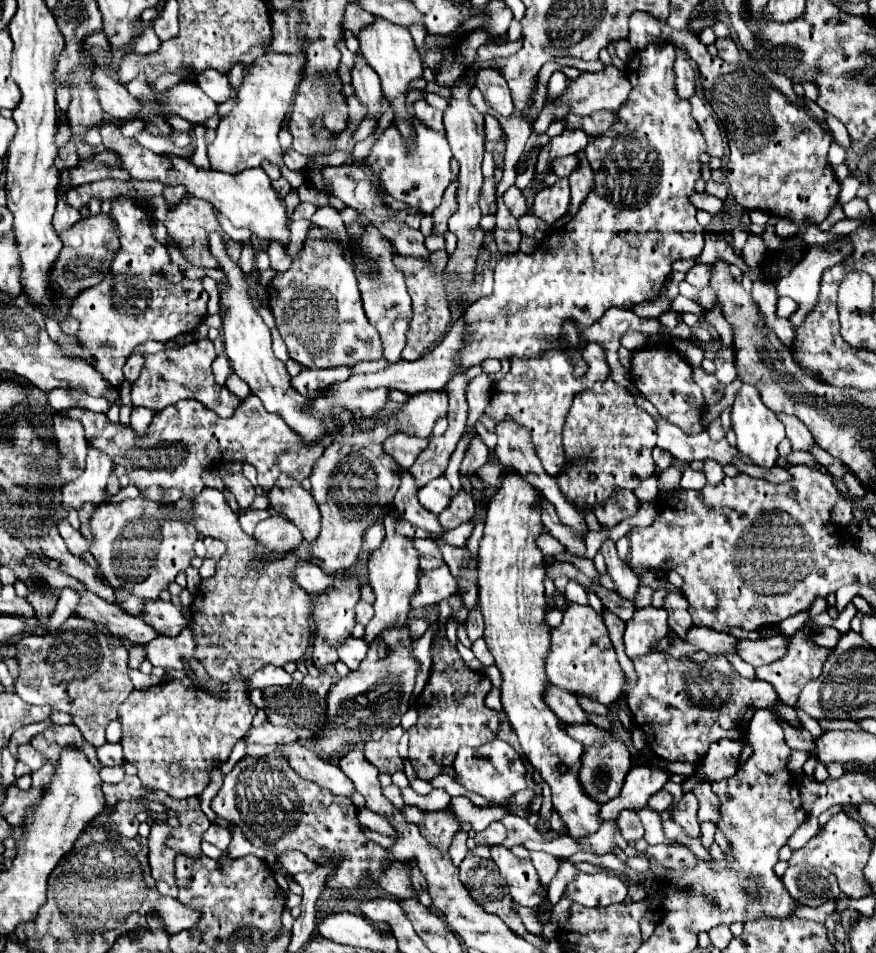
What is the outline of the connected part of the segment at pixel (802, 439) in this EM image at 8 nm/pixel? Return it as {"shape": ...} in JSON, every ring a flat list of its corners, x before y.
{"shape":[[776,413,776,417,780,417,780,421,784,423,786,437,790,439,792,449,796,449,796,451,808,451,810,445,814,445,812,433,808,431,808,427,800,419,796,419,792,415,786,415,786,413]]}

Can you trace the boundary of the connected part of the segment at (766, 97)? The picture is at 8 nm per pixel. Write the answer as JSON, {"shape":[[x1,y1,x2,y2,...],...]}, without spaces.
{"shape":[[634,13,630,17,628,41,634,51,642,51,650,43,670,43,676,45,676,49,682,47,688,57,696,61,704,97,712,105,716,117,724,123,728,135,728,189,744,209,758,209,768,215,788,217,800,229,804,229,808,221,820,223,826,219,830,209,838,203,840,193,838,179,828,163,828,147,832,137,808,115,806,109,792,105,752,65,728,65,720,61,720,57,712,57,696,35,676,31,668,23,656,21,652,15]]}

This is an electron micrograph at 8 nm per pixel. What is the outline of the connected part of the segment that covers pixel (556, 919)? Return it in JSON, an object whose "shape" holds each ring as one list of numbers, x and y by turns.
{"shape":[[578,873,574,877,574,883,570,881,560,903,552,911,552,923,558,927,564,925,564,917,568,917,568,905,572,901,584,905,584,907,606,907,621,903,628,893,628,887,612,875,606,873]]}

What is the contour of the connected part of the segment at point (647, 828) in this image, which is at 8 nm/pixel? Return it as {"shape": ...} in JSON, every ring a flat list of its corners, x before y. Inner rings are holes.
{"shape":[[646,805,640,809,634,809,634,811,638,813,638,817,644,825,644,839,648,841,648,845,660,845,660,843,674,845,676,843,676,841,668,841,668,837,664,835,664,829,662,829,662,819,652,807]]}

